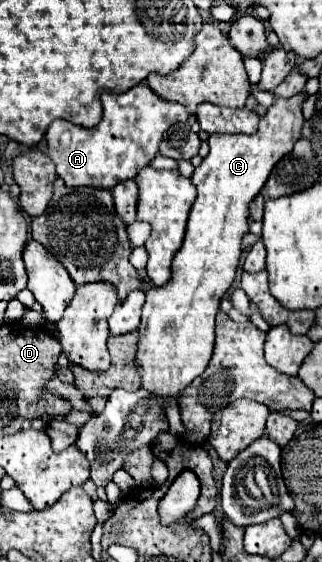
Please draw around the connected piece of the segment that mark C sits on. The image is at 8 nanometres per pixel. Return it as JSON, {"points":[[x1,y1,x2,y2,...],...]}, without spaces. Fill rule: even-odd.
{"points":[[298,94,292,98,276,98,274,106,268,108,268,114,262,116,260,128,256,134,216,134,210,136,210,154,202,160,202,164,194,170,190,182,196,186,198,196,190,210,186,238,180,250,172,260,172,276,168,284,154,286,146,292,146,304,142,308,142,322,138,326,138,352,136,352,136,368,140,372,140,388,160,396,162,400,180,398,182,390,192,384,196,376,204,372,212,358,214,348,214,318,220,310,220,300,228,292,234,282,234,274,242,254,242,238,248,232,248,204,258,196,260,188,266,184,276,162,292,152,294,142,300,138,304,116,302,102,306,94]]}

